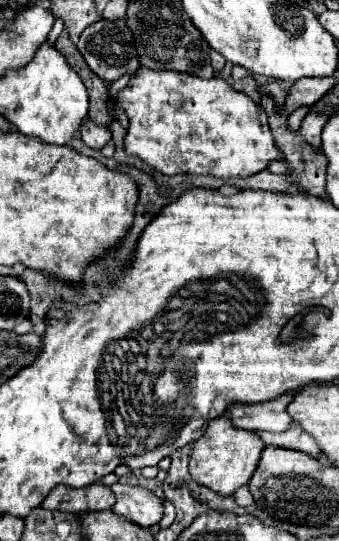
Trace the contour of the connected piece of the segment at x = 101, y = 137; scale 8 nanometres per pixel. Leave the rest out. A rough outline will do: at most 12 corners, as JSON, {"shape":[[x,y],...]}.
{"shape":[[88,121],[80,125],[82,141],[102,149],[112,139],[108,127]]}

